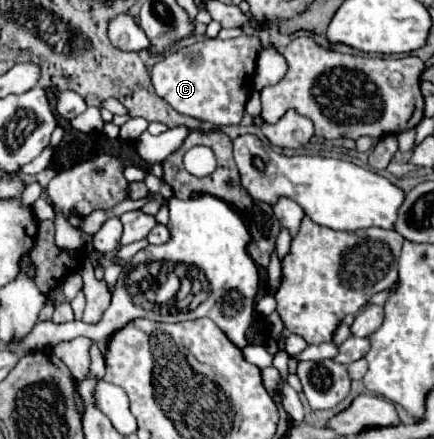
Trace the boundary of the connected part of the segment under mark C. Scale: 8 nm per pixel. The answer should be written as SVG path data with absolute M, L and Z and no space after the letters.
M241 35L237 39L207 39L163 57L153 69L151 79L159 97L163 97L177 113L209 121L215 125L237 125L243 119L245 103L253 91L255 59L261 41L257 35Z

